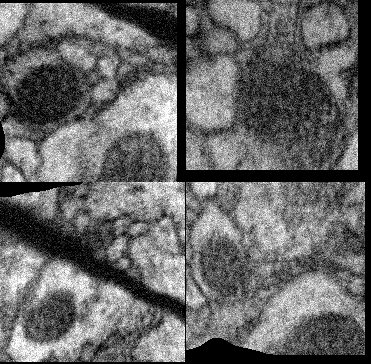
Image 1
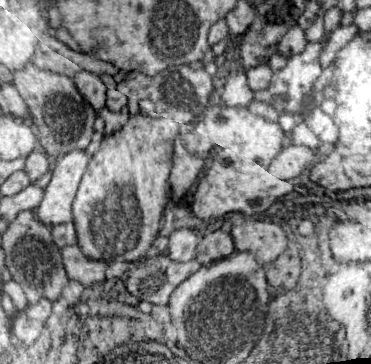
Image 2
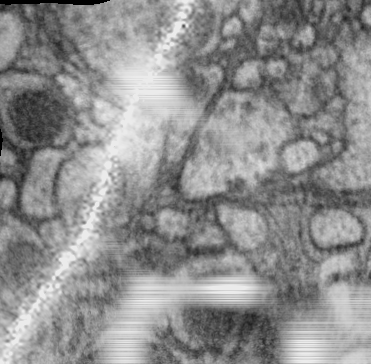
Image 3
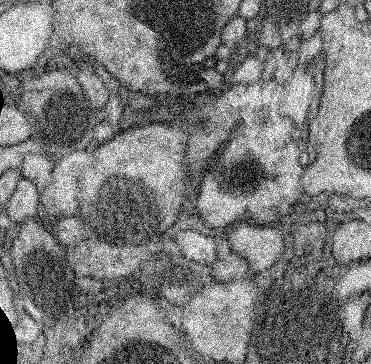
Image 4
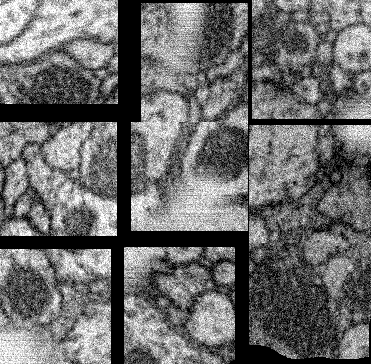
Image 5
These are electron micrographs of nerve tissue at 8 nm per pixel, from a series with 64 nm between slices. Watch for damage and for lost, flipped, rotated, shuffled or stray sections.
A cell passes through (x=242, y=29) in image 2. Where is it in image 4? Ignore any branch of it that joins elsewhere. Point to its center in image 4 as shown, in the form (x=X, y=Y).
(x=250, y=7)

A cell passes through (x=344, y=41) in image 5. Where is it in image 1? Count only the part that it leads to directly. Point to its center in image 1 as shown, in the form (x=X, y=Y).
(x=164, y=232)

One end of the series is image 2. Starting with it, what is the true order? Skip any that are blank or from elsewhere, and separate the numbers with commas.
2, 3, 4, 1, 5

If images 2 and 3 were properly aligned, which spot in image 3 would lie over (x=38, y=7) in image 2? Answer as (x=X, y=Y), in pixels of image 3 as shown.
(x=49, y=30)

